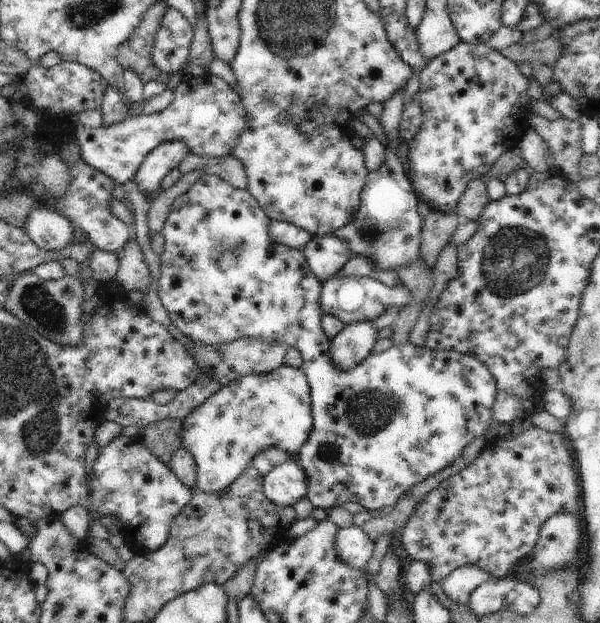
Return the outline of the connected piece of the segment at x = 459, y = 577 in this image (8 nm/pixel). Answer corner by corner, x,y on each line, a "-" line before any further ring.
466,565
448,574
442,581
443,591
452,602
466,605
475,589
490,579
491,576
486,571
477,566

